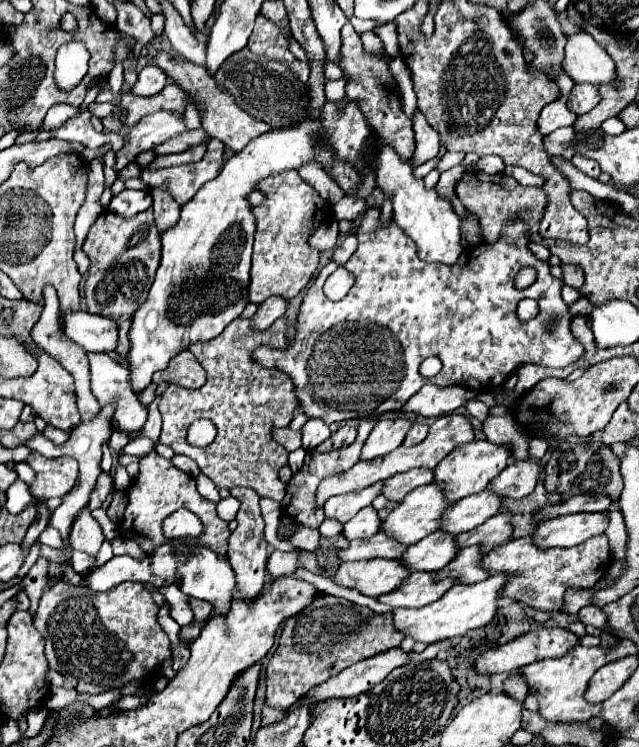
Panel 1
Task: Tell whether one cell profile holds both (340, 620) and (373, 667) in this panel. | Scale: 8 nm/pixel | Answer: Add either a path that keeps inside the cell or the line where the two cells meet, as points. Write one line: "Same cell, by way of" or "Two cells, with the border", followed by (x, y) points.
Two cells, with the border (308, 694), (313, 687), (319, 686), (323, 681), (337, 676), (342, 670), (348, 669), (362, 660), (376, 657), (392, 648), (400, 647)

